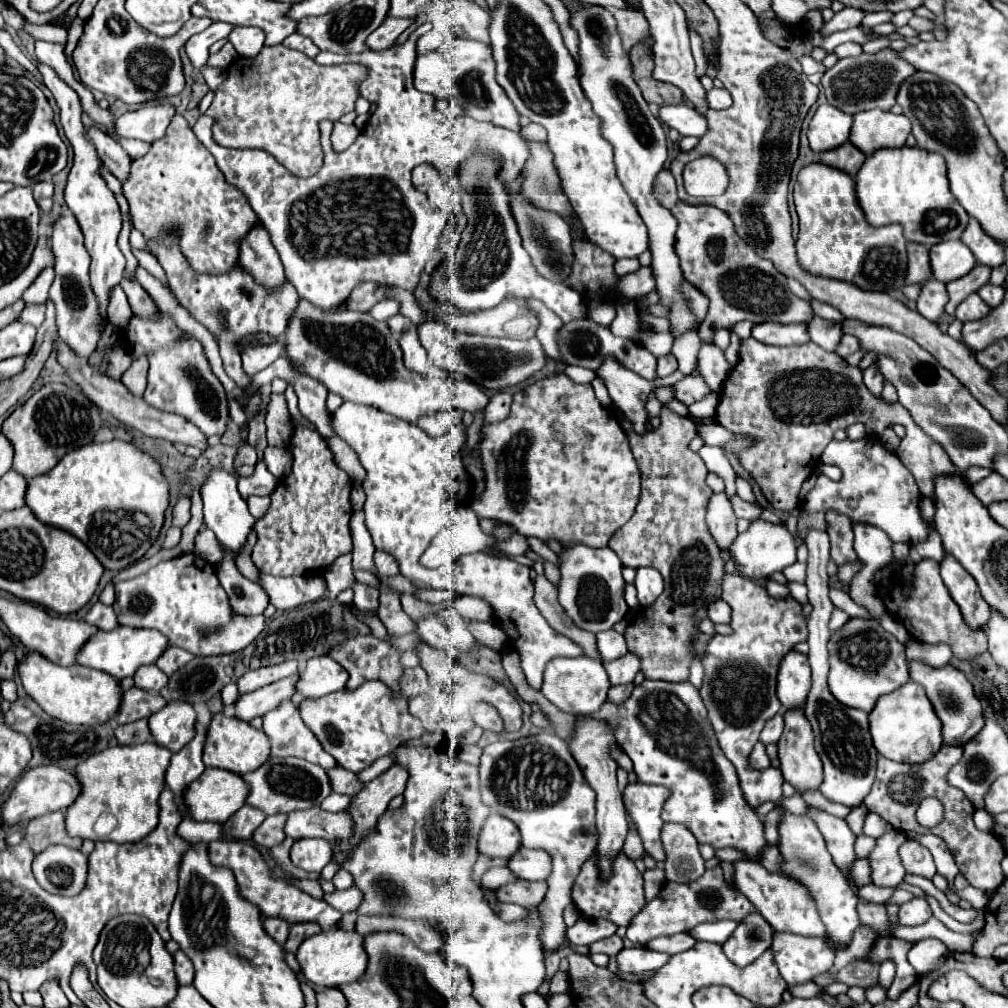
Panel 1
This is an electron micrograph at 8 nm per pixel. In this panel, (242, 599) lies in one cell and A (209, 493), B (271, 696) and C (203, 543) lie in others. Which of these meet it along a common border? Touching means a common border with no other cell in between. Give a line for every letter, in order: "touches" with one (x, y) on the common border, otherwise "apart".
A: touches (229, 553)
B: apart
C: touches (220, 559)

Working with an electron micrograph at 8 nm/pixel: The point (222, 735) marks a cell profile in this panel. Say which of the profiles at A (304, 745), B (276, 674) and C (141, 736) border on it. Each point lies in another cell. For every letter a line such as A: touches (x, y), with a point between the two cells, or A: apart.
A: touches (268, 740)
B: apart
C: apart

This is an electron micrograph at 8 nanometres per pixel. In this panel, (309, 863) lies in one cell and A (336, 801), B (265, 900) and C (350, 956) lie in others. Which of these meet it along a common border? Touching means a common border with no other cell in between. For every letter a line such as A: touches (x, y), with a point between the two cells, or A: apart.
A: apart
B: apart
C: apart

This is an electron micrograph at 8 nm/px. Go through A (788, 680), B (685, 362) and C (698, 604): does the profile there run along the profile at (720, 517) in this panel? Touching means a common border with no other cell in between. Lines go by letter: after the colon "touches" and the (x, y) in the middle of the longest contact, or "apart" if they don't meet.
A: apart
B: apart
C: touches (708, 527)

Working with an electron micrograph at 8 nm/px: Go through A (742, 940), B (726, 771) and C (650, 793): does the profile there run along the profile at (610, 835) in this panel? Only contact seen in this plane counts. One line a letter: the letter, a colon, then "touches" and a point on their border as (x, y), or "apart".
A: apart
B: touches (606, 726)
C: touches (623, 802)

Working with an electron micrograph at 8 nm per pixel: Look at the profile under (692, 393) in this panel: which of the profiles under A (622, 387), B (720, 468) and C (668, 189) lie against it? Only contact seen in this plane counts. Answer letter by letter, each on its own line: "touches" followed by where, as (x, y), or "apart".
A: touches (678, 381)
B: apart
C: apart

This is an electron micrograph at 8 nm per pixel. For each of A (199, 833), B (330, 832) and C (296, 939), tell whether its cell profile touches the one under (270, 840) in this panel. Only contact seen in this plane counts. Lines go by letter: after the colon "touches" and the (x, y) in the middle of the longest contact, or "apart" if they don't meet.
A: apart
B: touches (285, 826)
C: apart

